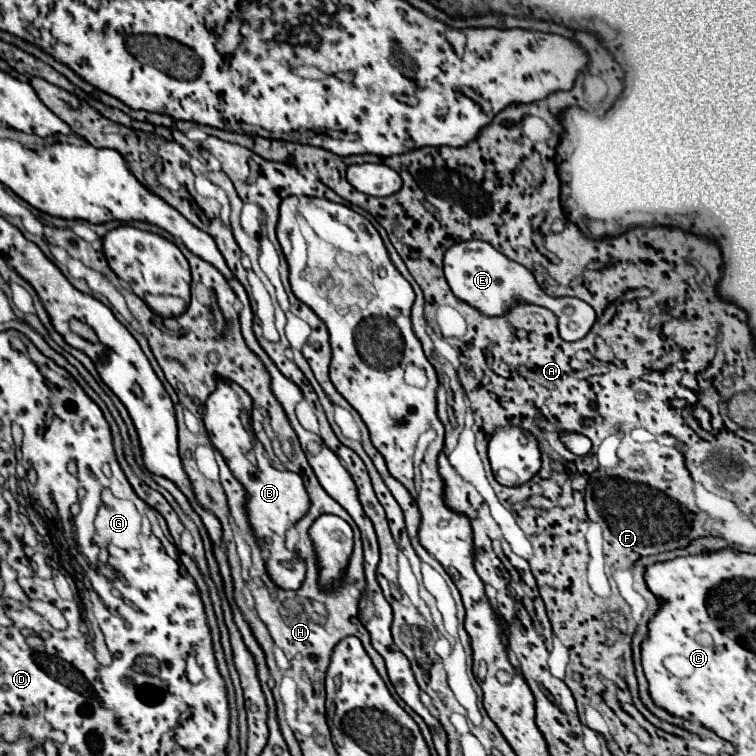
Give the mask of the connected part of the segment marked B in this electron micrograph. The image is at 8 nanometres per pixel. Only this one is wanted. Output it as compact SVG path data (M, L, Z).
M222 380L218 388L208 396L204 404L204 426L208 430L212 446L224 456L232 474L246 490L246 514L256 534L258 546L266 550L266 570L272 582L284 590L298 590L306 576L304 560L298 560L296 552L286 548L286 532L306 514L308 494L302 478L286 468L274 468L266 458L262 444L256 444L240 422L240 410L246 404L244 392L236 392L232 382Z

